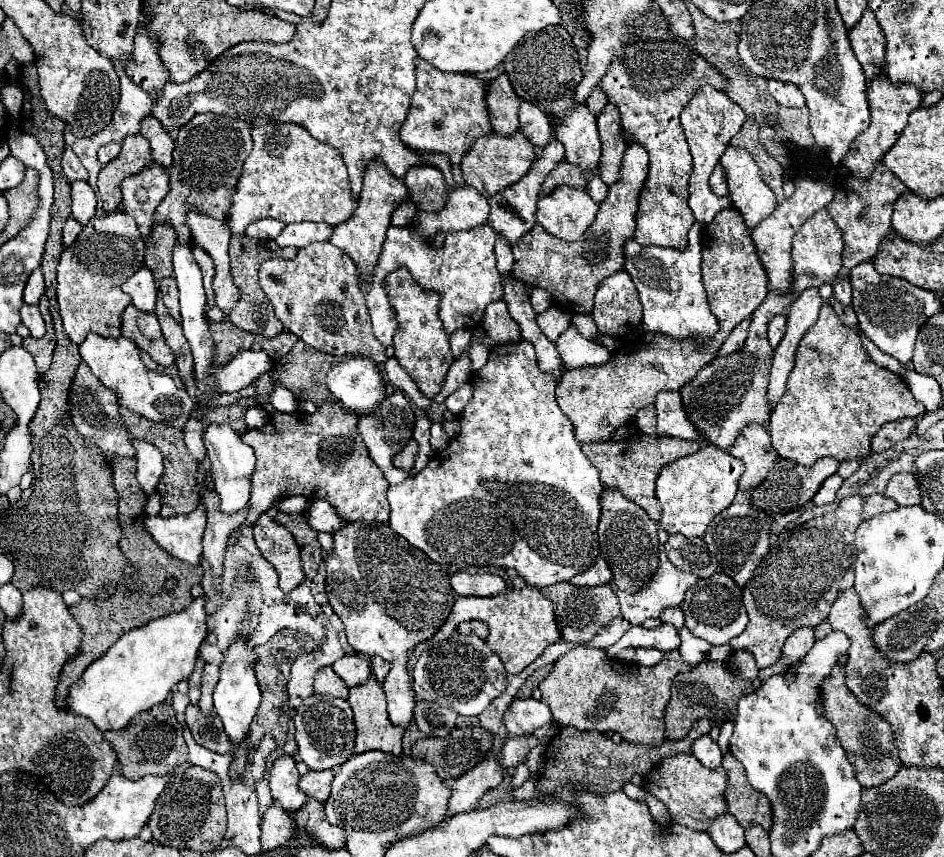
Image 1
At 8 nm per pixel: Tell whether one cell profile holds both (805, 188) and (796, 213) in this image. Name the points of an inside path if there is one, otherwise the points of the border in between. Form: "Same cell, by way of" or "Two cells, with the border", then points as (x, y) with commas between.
Same cell, by way of (799, 204)

